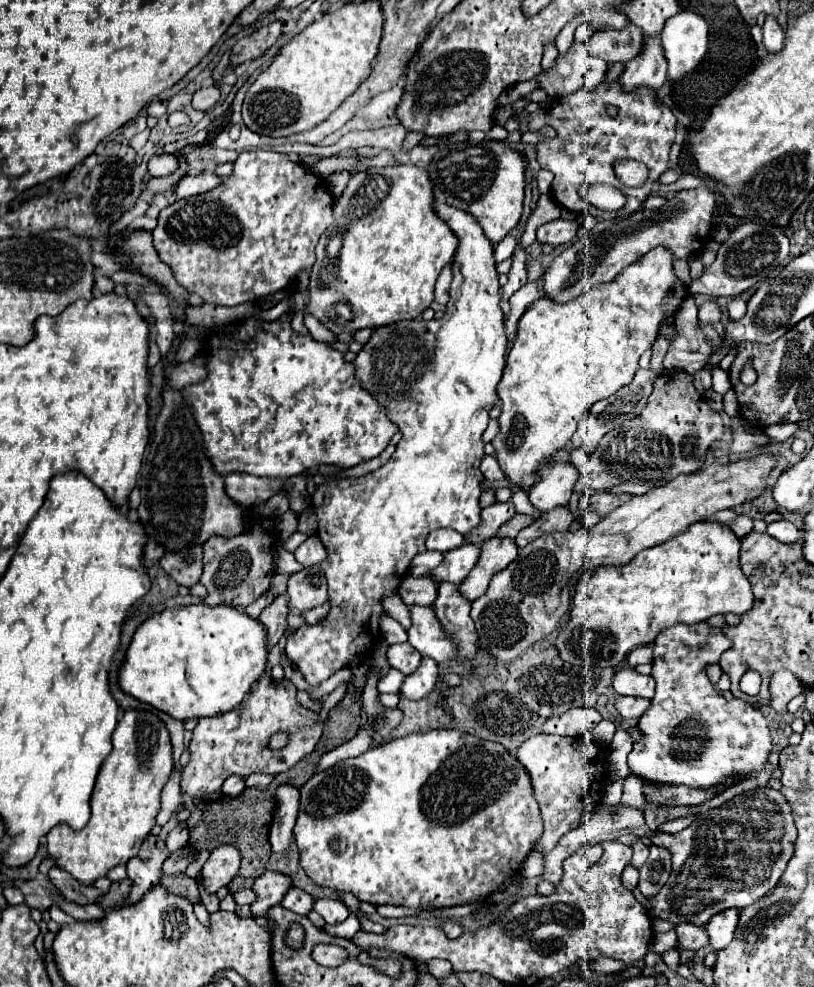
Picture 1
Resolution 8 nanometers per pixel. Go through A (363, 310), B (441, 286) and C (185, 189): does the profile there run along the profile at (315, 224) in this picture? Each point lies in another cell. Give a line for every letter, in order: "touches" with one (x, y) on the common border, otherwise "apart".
A: touches (321, 235)
B: apart
C: touches (199, 193)

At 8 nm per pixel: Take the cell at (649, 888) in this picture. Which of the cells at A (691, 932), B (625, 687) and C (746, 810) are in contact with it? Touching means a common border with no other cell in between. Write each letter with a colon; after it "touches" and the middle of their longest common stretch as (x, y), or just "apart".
A: apart
B: apart
C: touches (670, 870)

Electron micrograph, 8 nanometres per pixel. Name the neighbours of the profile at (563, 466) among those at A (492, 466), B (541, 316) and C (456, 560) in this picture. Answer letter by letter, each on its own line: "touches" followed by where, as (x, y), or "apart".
A: apart
B: touches (538, 470)
C: apart

